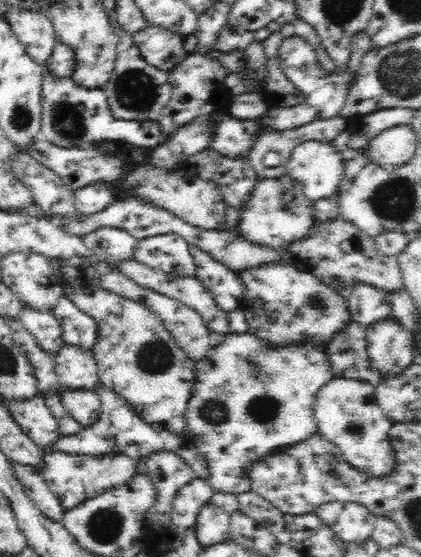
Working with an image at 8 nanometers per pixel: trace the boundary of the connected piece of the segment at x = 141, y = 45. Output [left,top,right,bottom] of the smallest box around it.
[131,26,188,71]

